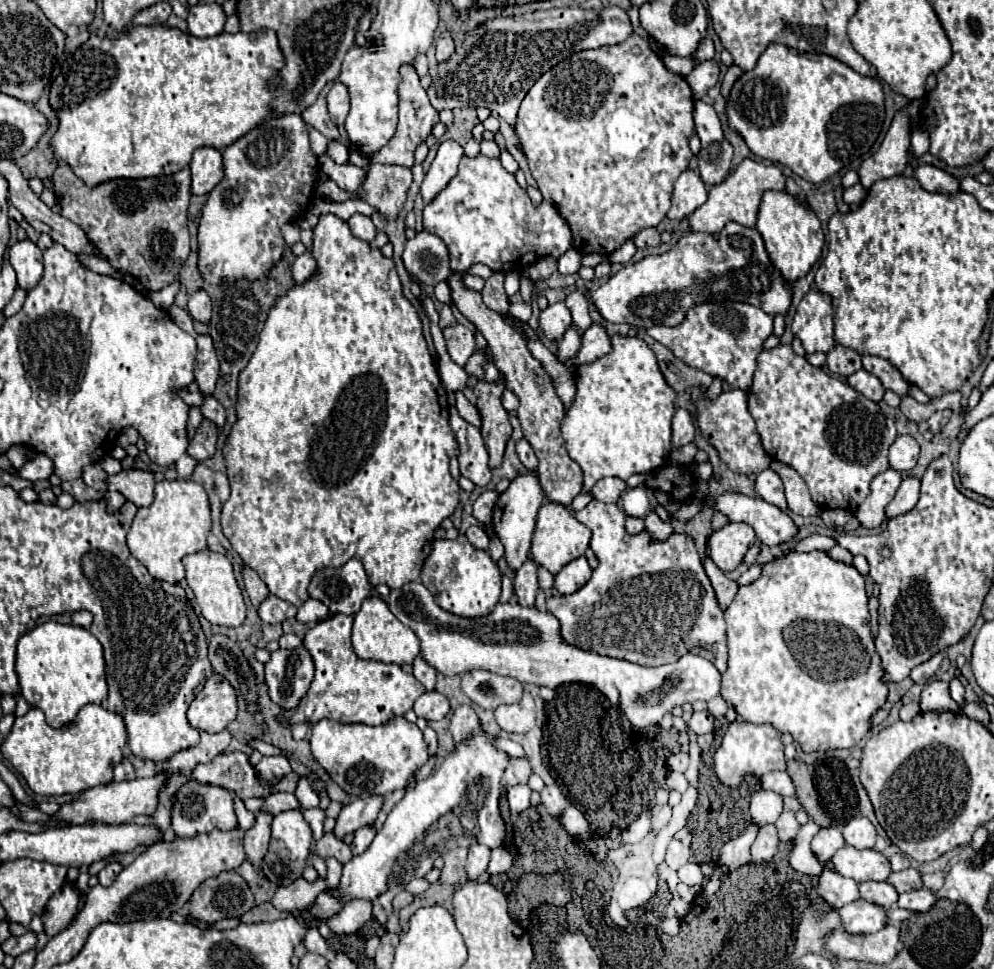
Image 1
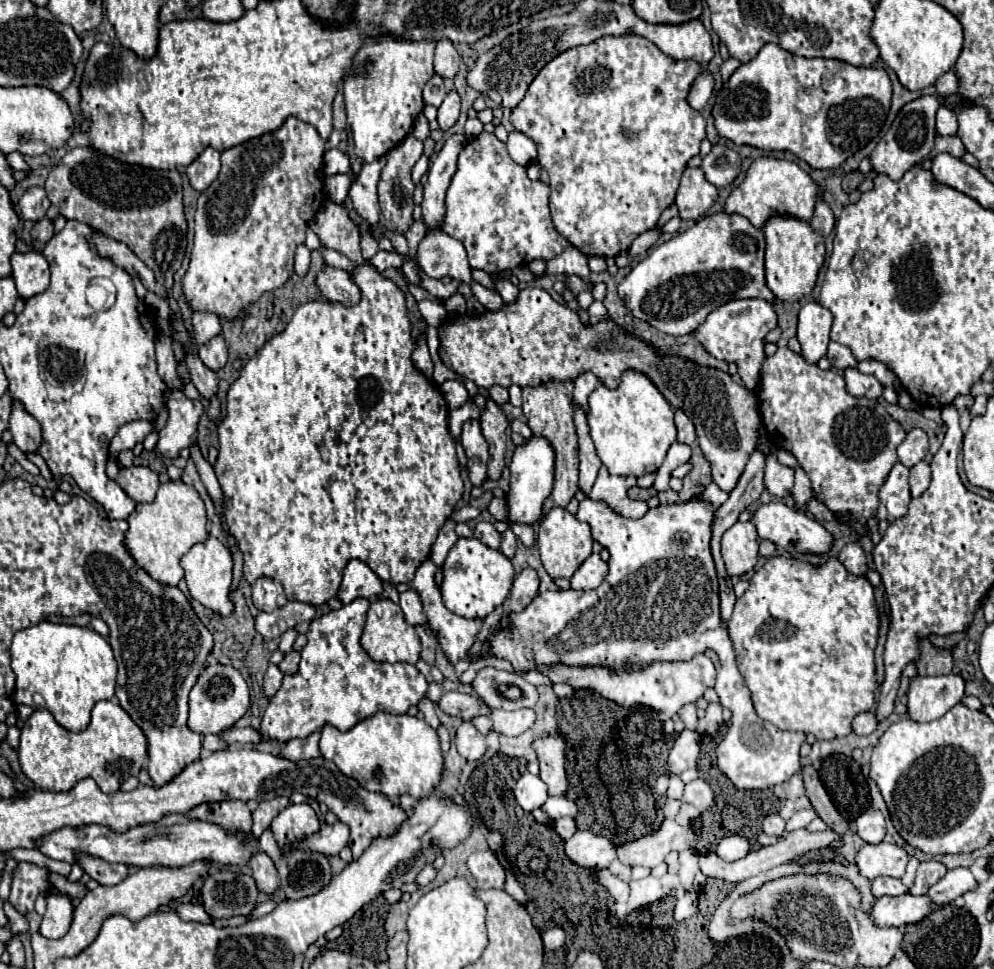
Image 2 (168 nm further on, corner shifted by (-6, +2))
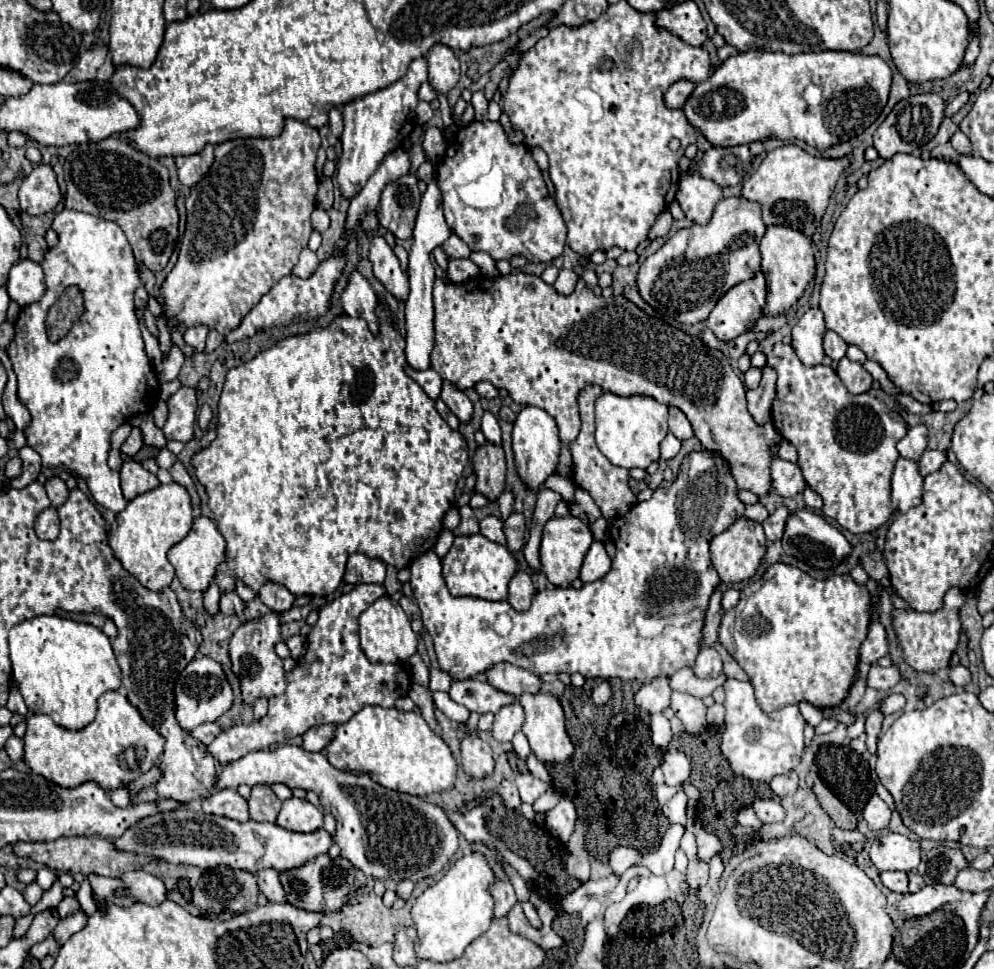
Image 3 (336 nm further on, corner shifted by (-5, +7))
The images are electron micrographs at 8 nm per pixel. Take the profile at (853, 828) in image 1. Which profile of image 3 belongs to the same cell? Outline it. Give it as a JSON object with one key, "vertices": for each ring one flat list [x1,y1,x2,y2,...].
{"vertices":[[875,794,875,796,867,802,867,806,865,806,865,810,863,810,863,818,867,820,867,824,869,824,871,830,883,830,883,828,887,828,889,820,891,820,891,810,889,810,887,804]]}

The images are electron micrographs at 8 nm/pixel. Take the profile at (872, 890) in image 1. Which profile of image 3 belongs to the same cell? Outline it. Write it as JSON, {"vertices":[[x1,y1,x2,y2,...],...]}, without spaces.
{"vertices":[[881,872,881,882,893,892,907,892,907,872]]}

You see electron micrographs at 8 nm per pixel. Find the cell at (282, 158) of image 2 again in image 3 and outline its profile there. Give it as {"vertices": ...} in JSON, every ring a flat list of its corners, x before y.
{"vertices":[[289,118,285,122,285,128,281,132,281,136,275,138,237,138,237,140,229,140,223,144,215,146,215,162,209,170,209,174,191,188,191,194,185,202,187,206,187,230,181,242,181,250,179,250,179,260,175,264,175,268,171,270,171,274,167,276,165,284,161,286,161,292,165,296,165,318,167,324,169,322,179,322,183,328,189,328,193,324,207,324,209,328,227,334,231,330,235,330,241,320,247,316,247,312,251,312,251,308,283,278,291,274,291,268,297,262,299,252,307,246,309,242,309,234,313,232,311,228,311,212,315,210,315,194,317,194,317,172,315,172,315,158,317,158,317,150,321,146,321,136,317,132,317,128,311,128,305,122,293,120]]}

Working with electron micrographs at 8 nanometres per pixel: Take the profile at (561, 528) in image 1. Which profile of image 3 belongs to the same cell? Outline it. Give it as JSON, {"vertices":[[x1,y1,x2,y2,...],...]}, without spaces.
{"vertices":[[553,516,551,520,547,520,547,524,543,528,543,540,541,540,541,570,545,572,549,582,555,586,561,586,561,588,569,588,571,580,575,580,579,576,579,568,583,564,583,558,585,558,591,542,593,542,593,536,589,532,589,526,583,524,579,518]]}

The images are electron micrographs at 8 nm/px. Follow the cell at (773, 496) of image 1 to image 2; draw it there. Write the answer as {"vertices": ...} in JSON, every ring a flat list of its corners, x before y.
{"vertices":[[772,445,770,453,766,455,766,475,764,475,764,485,770,491,770,495,784,499,786,495,792,493,792,485,794,485,794,469,778,463,776,459,778,455,778,447]]}

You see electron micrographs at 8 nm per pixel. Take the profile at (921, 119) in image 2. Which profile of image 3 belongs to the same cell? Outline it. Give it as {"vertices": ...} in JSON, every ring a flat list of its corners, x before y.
{"vertices":[[917,94,897,102,897,106,891,110,885,122,875,130,875,136,873,136,875,150,883,160,891,160,899,152,911,154,919,150,937,134,939,124,943,120,943,110,945,110,945,100,937,94]]}

